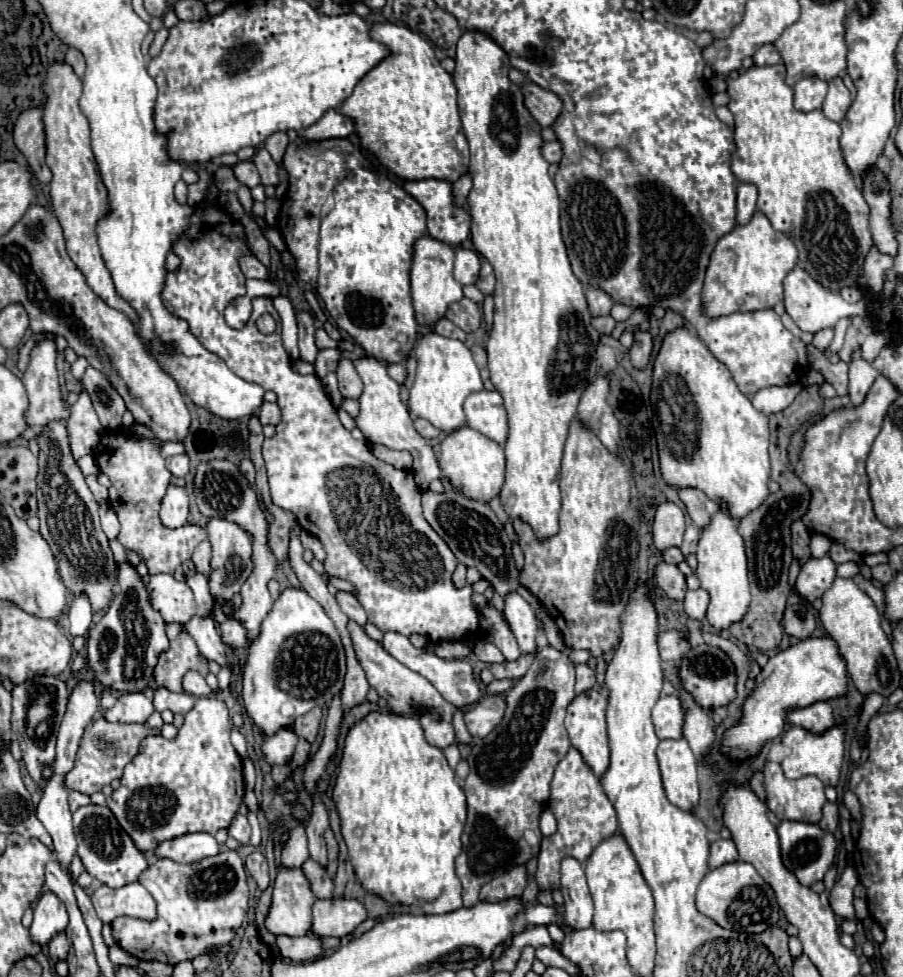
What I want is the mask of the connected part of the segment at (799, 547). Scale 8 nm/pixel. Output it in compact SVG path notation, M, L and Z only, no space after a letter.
M799 519L793 521L791 539L793 539L793 555L799 557L801 563L805 563L809 559L809 539L811 539L811 533L807 531L807 527Z

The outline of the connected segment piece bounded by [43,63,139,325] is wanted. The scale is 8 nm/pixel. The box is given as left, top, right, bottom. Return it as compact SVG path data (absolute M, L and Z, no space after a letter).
M55 63L47 71L47 81L43 85L43 91L47 93L45 101L45 135L47 135L47 165L53 173L53 179L49 183L49 195L51 205L57 221L63 227L65 245L69 251L69 257L79 267L79 271L85 275L85 281L93 289L95 295L105 299L109 307L125 313L131 323L139 323L137 313L121 295L117 295L117 289L113 287L111 275L101 259L99 241L97 241L97 223L109 215L111 207L107 201L107 187L99 175L97 161L91 151L91 127L87 117L83 115L79 107L81 97L81 79L73 73L73 69L65 63Z

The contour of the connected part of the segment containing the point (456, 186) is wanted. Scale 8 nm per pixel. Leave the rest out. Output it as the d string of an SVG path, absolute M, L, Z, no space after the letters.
M469 173L467 175L463 175L461 179L457 179L455 183L453 183L453 197L455 197L455 203L457 205L465 205L465 201L467 201L467 195L469 195L469 191L471 191L471 177L469 177Z

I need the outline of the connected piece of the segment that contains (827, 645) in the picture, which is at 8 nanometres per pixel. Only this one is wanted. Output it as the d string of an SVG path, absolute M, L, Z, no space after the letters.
M809 637L771 657L765 669L757 675L755 683L755 693L747 697L743 705L743 719L723 737L721 751L733 761L755 755L765 741L781 735L787 709L807 707L815 701L829 701L847 695L847 665L833 637Z

